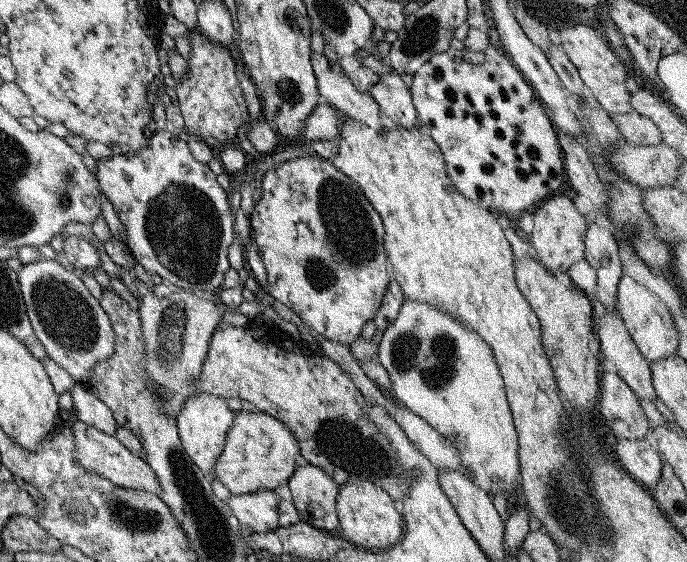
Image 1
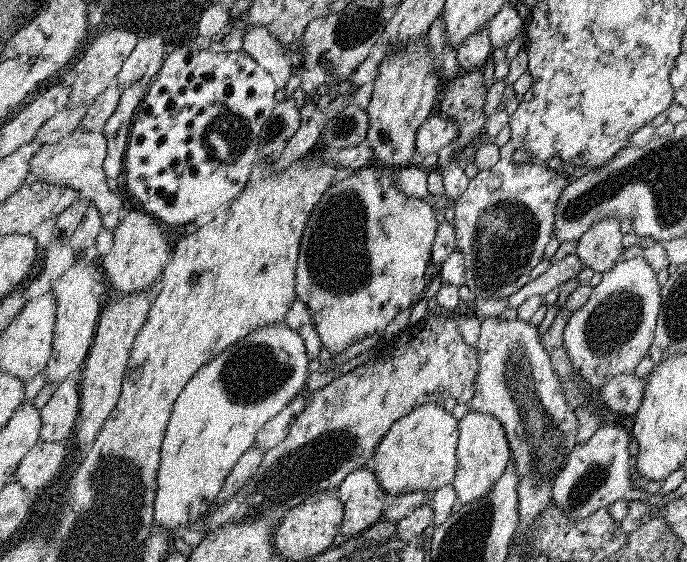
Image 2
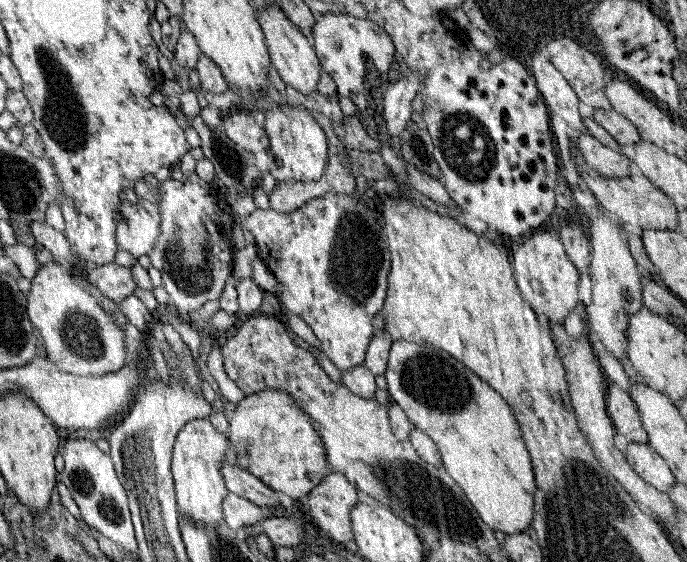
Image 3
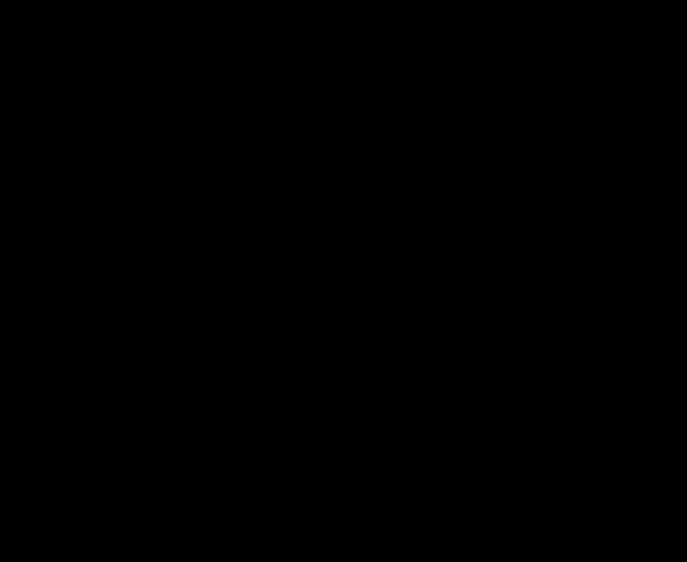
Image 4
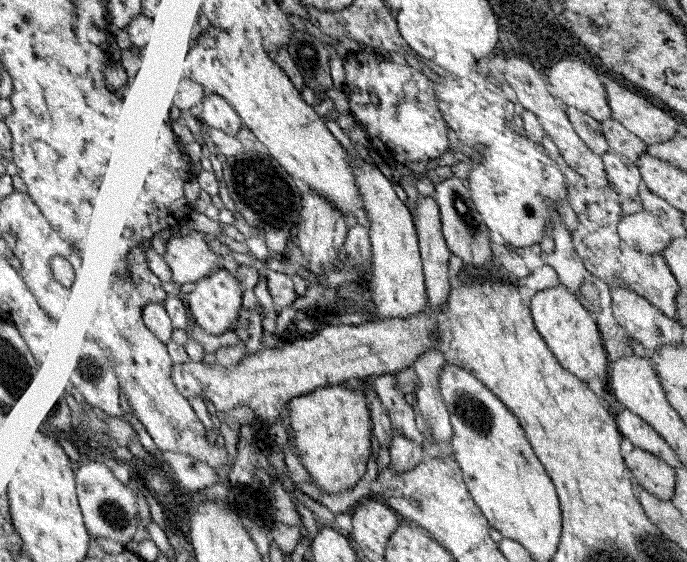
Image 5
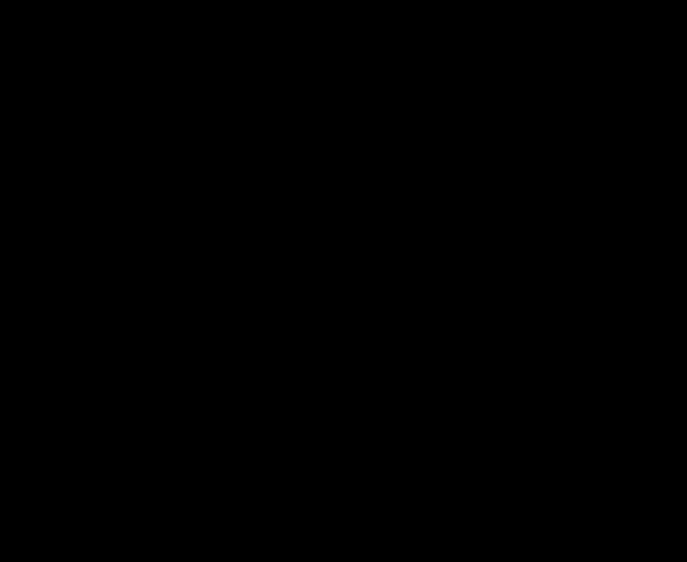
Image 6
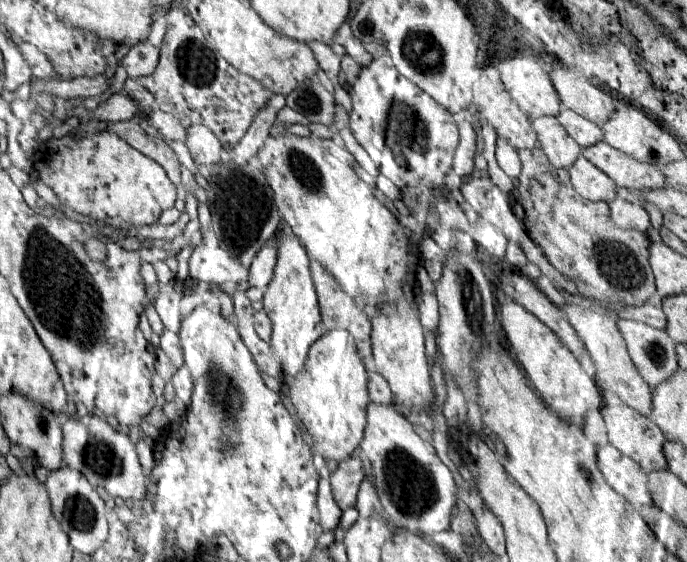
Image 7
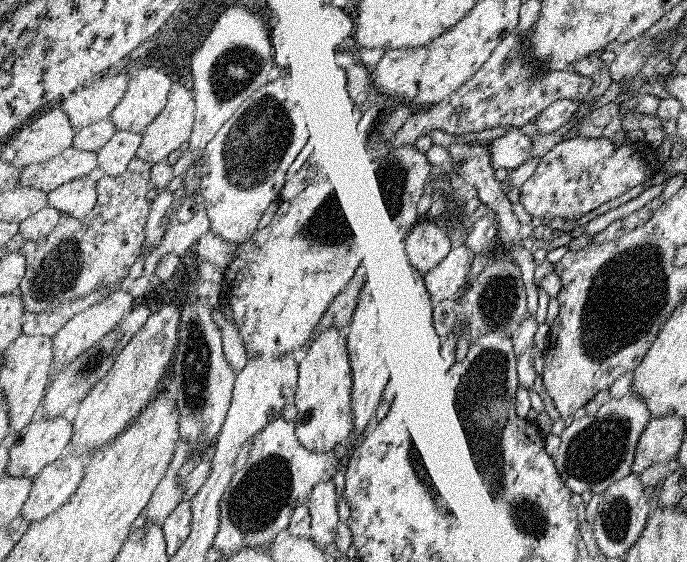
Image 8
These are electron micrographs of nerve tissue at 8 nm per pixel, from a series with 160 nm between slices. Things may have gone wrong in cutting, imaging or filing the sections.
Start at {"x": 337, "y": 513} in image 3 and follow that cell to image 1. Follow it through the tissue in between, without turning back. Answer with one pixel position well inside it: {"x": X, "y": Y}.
{"x": 315, "y": 494}

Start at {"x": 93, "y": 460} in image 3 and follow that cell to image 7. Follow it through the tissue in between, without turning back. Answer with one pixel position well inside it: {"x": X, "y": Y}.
{"x": 84, "y": 515}

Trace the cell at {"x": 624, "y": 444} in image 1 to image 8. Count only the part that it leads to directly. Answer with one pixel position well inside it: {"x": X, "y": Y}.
{"x": 54, "y": 485}

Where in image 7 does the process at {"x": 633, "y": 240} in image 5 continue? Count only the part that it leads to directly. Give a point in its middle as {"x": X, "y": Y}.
{"x": 629, "y": 216}

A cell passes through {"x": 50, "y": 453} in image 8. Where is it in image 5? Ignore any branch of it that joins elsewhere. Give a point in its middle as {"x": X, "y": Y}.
{"x": 640, "y": 434}

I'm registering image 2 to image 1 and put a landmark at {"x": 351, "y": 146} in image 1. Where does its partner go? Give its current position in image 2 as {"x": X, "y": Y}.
{"x": 335, "y": 146}

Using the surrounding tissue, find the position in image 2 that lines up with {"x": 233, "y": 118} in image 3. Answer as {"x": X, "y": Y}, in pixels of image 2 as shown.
{"x": 453, "y": 118}

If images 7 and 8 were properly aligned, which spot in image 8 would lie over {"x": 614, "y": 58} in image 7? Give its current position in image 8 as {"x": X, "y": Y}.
{"x": 51, "y": 65}

